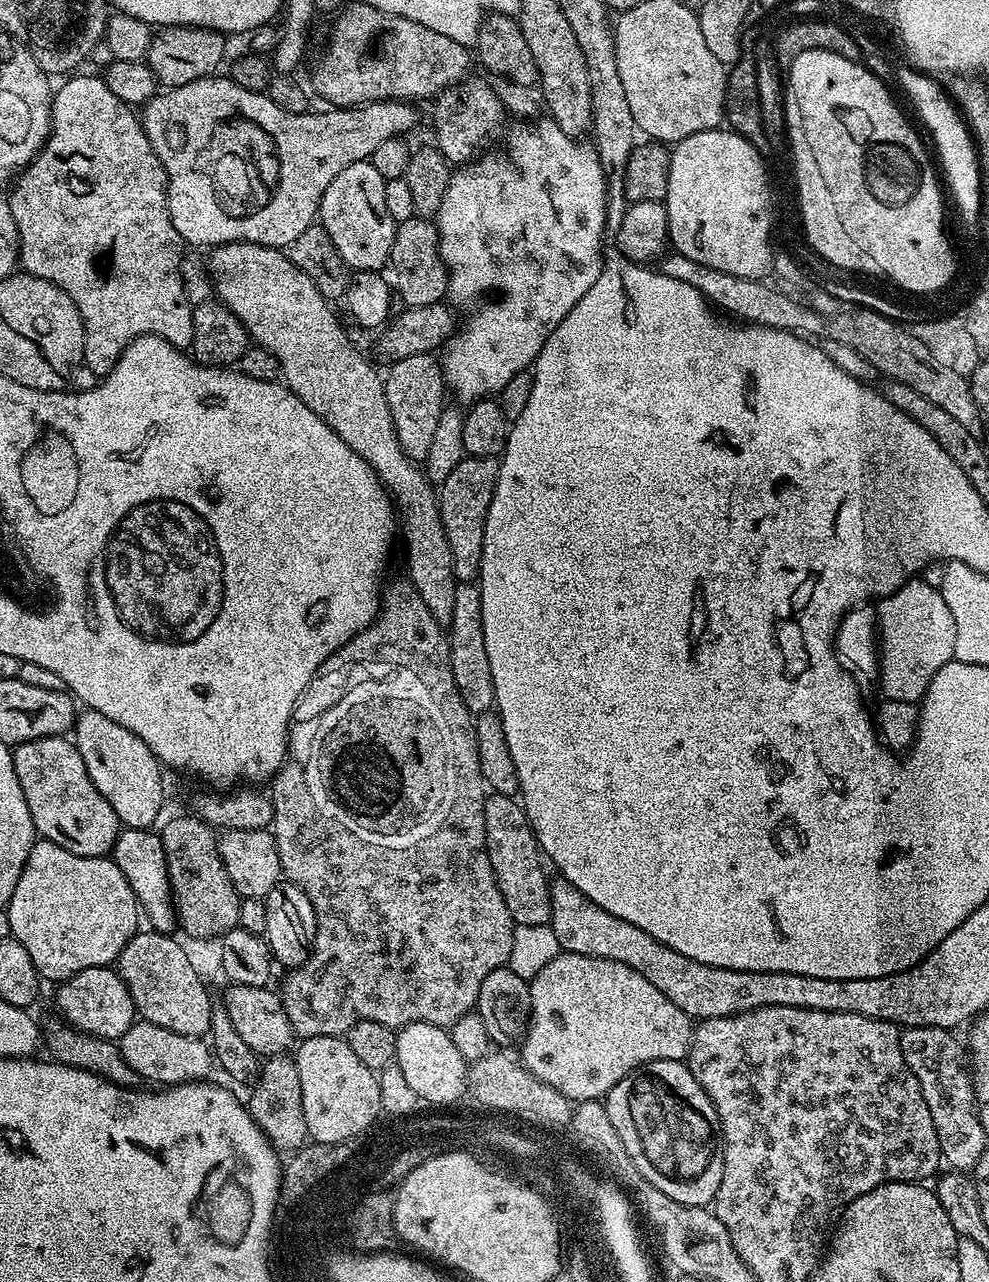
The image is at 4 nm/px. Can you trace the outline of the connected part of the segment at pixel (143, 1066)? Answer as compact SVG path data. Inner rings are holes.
M137 1019L135 1024L122 1034L118 1041L122 1058L130 1070L137 1072L141 1081L153 1080L156 1086L174 1084L191 1084L204 1082L214 1072L212 1049L201 1037L174 1034L174 1030L166 1030L162 1026L154 1026L154 1022Z

